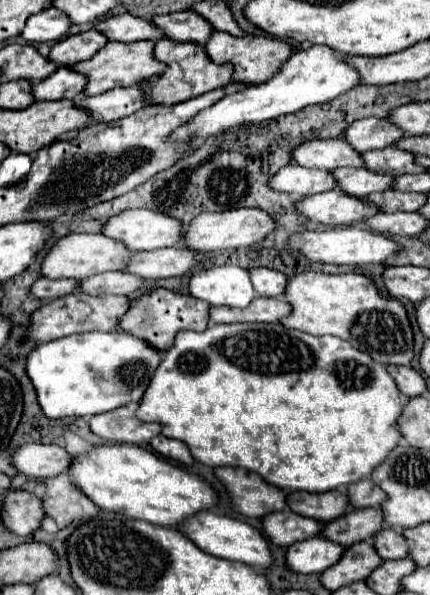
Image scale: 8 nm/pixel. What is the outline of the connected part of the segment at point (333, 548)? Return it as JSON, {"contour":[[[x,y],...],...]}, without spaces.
{"contour":[[[314,536],[308,540],[294,542],[286,550],[286,568],[302,574],[320,574],[342,556],[344,546],[334,542],[326,542],[322,536]]]}

